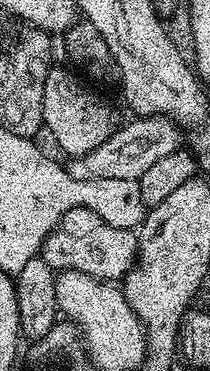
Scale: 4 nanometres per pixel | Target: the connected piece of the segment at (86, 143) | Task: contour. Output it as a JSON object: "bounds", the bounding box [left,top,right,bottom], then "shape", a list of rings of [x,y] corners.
{"bounds":[42,67,114,158],"shape":[[[53,67],[46,75],[46,91],[42,99],[45,130],[52,132],[56,145],[69,158],[86,155],[94,147],[106,143],[114,131],[108,117],[107,103],[99,99],[98,93],[90,90],[71,68]]]}

